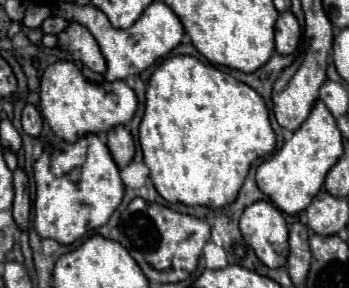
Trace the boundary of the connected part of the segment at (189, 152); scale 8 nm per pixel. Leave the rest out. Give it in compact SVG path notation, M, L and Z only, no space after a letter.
M180 54L166 58L148 80L146 108L140 122L140 146L144 162L150 168L150 180L164 200L220 208L236 200L250 164L276 148L276 134L270 126L266 104L256 90L212 64Z

